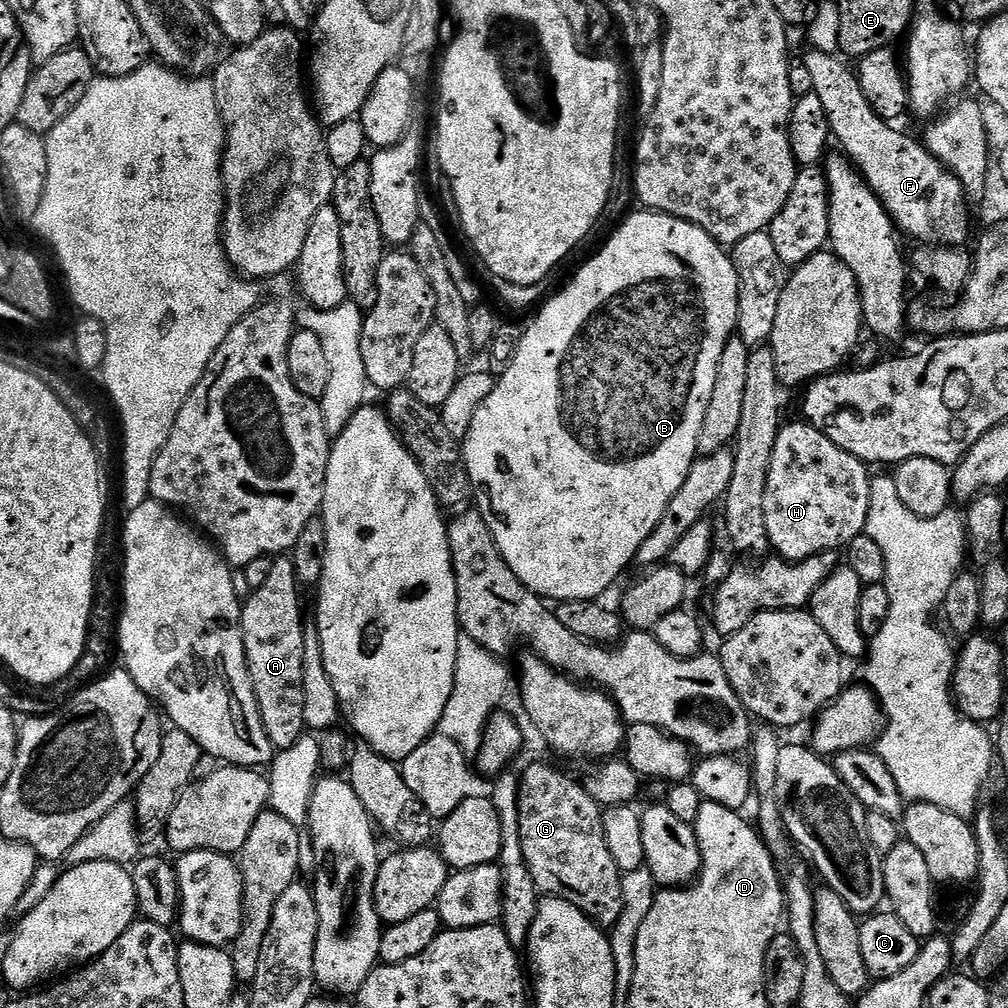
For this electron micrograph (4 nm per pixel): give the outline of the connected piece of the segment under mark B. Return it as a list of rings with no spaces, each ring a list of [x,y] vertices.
[[[639,210],[608,241],[604,244],[604,249],[597,254],[593,260],[588,260],[576,272],[576,277],[537,314],[532,320],[532,325],[520,336],[520,345],[518,350],[508,361],[507,368],[499,373],[495,381],[490,396],[473,412],[473,421],[470,422],[469,432],[462,439],[462,451],[464,454],[464,465],[472,479],[472,487],[478,493],[478,511],[484,515],[486,526],[490,526],[490,534],[502,554],[506,558],[506,566],[518,574],[518,578],[535,596],[543,598],[548,602],[563,602],[565,600],[594,600],[599,601],[600,595],[627,570],[633,567],[638,550],[646,538],[654,531],[654,526],[662,522],[662,514],[666,514],[666,506],[670,506],[670,498],[682,490],[682,482],[690,474],[692,464],[698,458],[696,443],[698,434],[702,430],[702,422],[706,418],[706,406],[710,406],[710,394],[714,394],[714,378],[718,374],[718,362],[722,358],[722,350],[727,346],[730,337],[737,331],[737,320],[739,318],[739,276],[735,272],[735,266],[732,264],[732,257],[716,241],[706,234],[698,226],[694,226],[685,220],[679,220],[673,216],[667,216],[661,212],[651,210]]]

